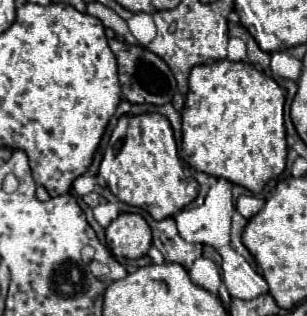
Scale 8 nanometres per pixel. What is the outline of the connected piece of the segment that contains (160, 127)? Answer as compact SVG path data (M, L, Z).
M160 113L120 117L100 163L100 177L120 201L146 209L156 221L172 217L198 195L196 181L184 181L170 121Z

